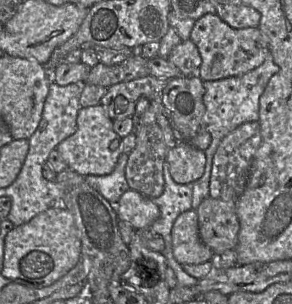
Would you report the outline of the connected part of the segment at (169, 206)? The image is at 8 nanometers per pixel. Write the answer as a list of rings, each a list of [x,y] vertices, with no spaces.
[[[166,160],[163,165],[163,177],[163,193],[157,198],[152,198],[160,209],[160,216],[150,225],[149,229],[159,234],[165,242],[162,254],[166,258],[168,266],[176,275],[176,287],[193,286],[198,280],[187,274],[182,265],[174,258],[171,238],[172,227],[176,218],[192,208],[193,183],[177,184],[170,175]]]

